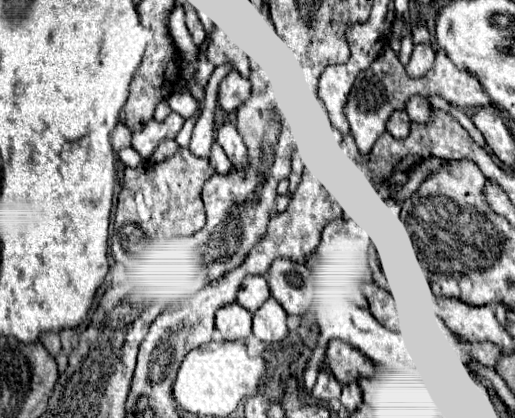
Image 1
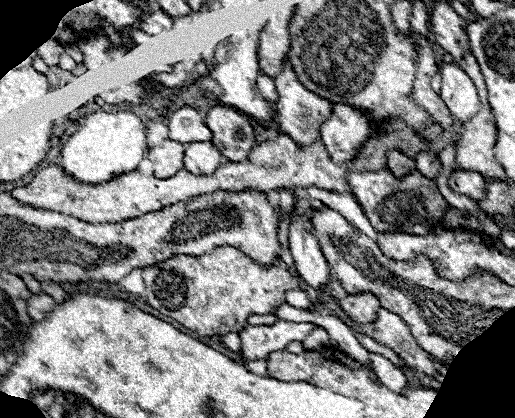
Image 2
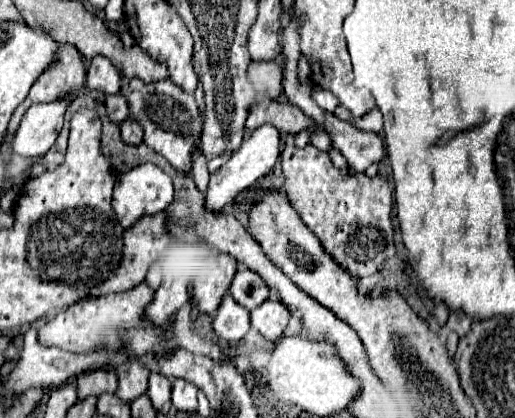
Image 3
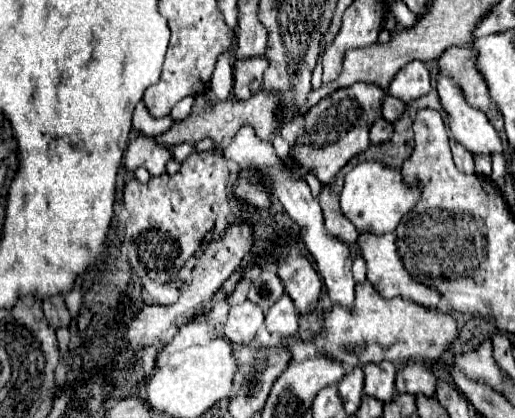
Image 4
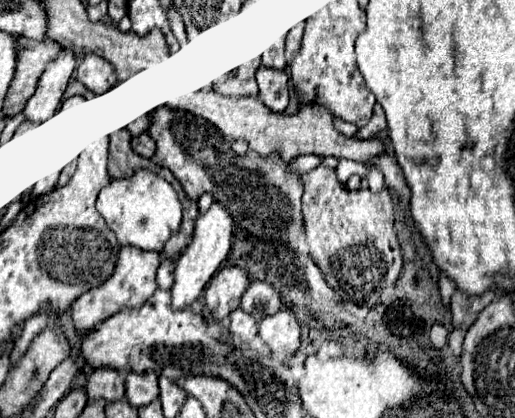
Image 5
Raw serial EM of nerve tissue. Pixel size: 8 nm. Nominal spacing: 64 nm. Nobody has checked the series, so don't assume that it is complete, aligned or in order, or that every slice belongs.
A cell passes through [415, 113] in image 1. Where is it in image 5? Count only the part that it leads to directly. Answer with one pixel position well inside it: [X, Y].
[137, 125]

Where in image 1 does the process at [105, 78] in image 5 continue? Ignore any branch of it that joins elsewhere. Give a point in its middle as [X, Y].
[422, 57]

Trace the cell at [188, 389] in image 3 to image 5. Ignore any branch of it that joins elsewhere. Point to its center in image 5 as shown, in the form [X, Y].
[192, 415]

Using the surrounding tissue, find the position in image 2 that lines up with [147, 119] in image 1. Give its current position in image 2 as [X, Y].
[284, 353]

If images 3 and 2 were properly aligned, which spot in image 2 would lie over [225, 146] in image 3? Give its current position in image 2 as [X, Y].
[331, 234]

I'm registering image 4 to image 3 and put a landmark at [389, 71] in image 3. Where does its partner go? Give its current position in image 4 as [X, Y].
[125, 71]

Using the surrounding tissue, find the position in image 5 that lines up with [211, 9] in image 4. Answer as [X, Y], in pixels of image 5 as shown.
[312, 23]

